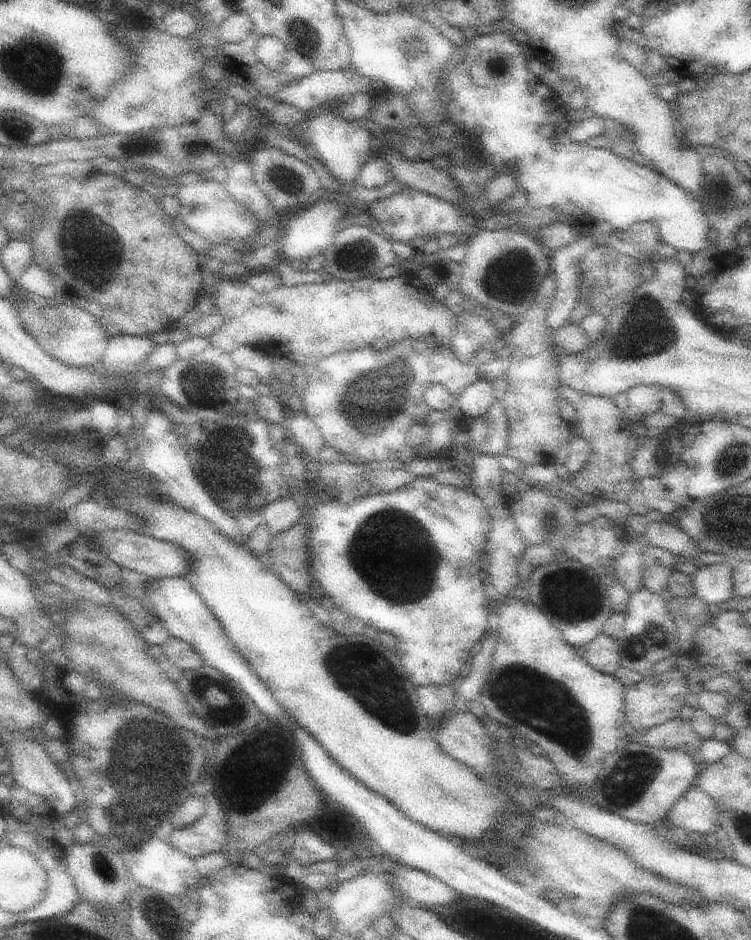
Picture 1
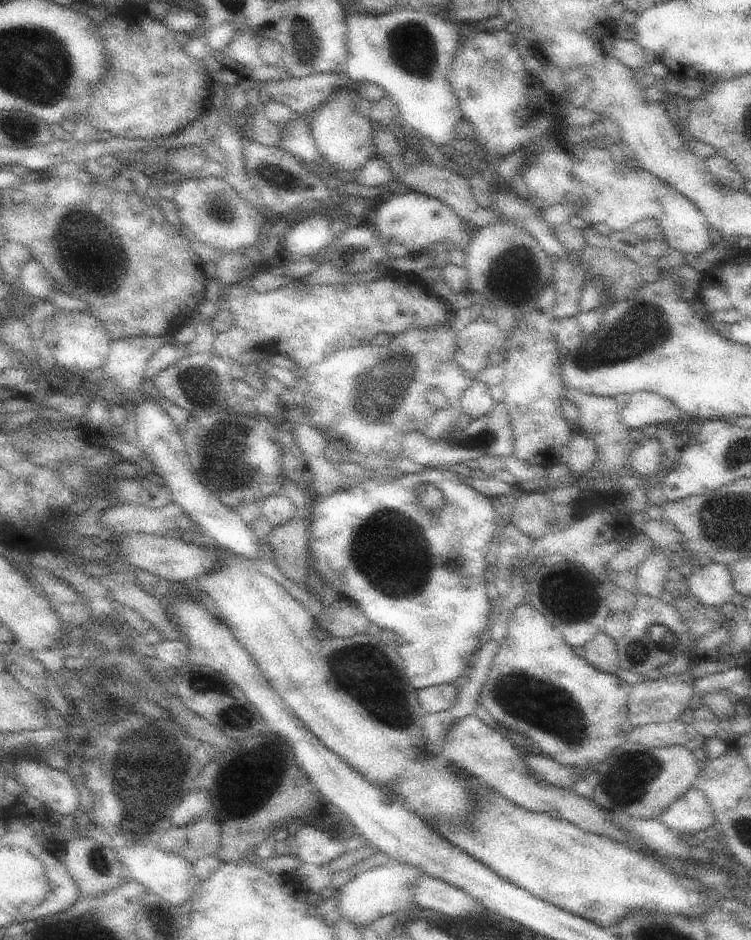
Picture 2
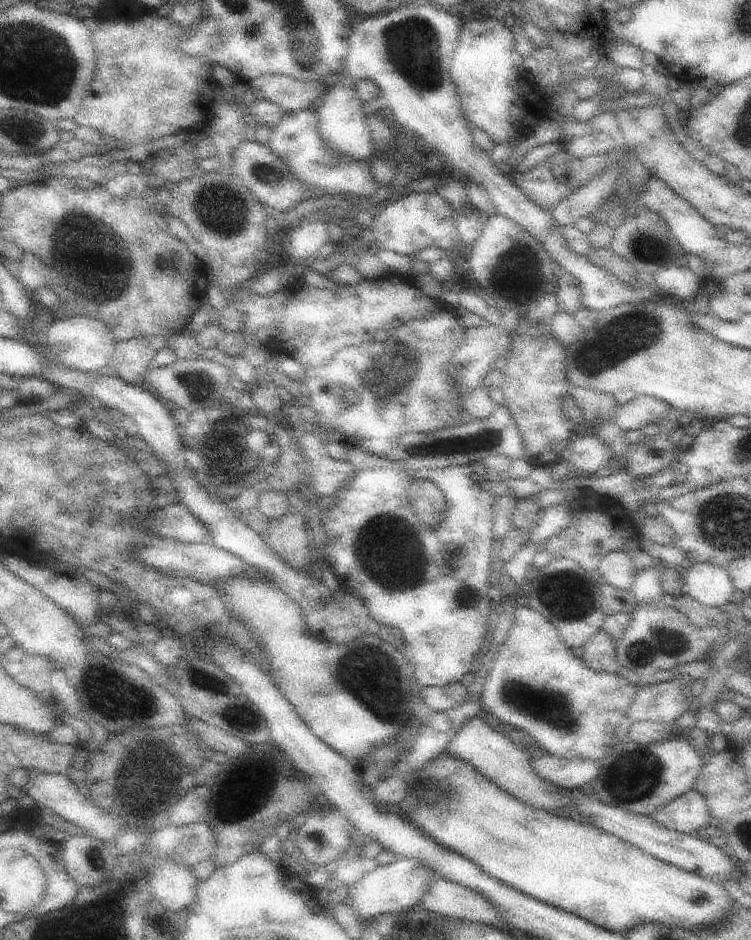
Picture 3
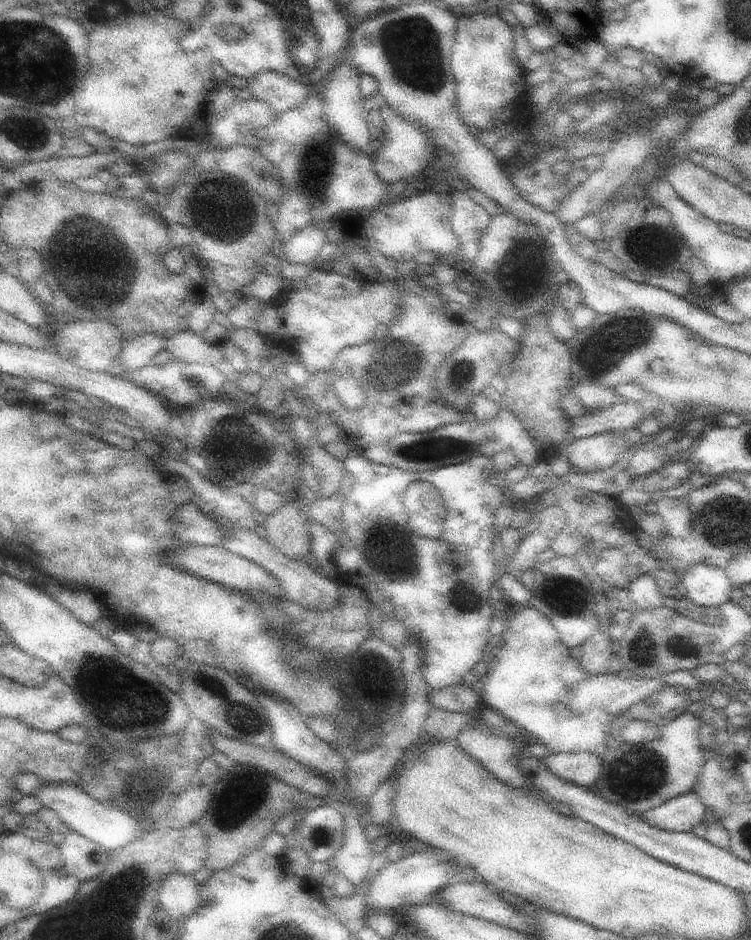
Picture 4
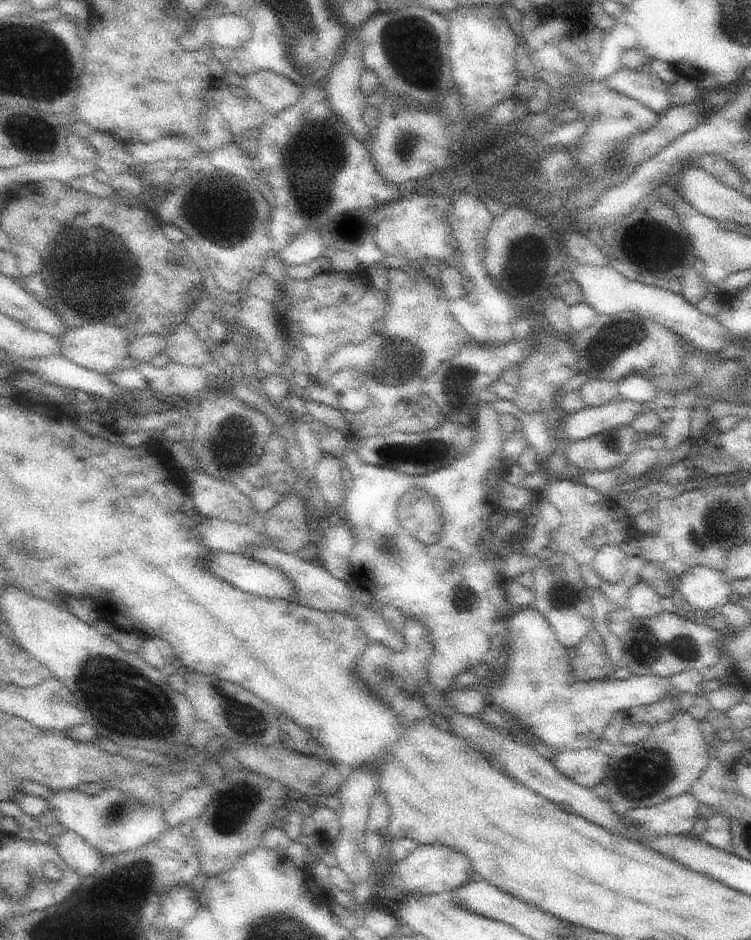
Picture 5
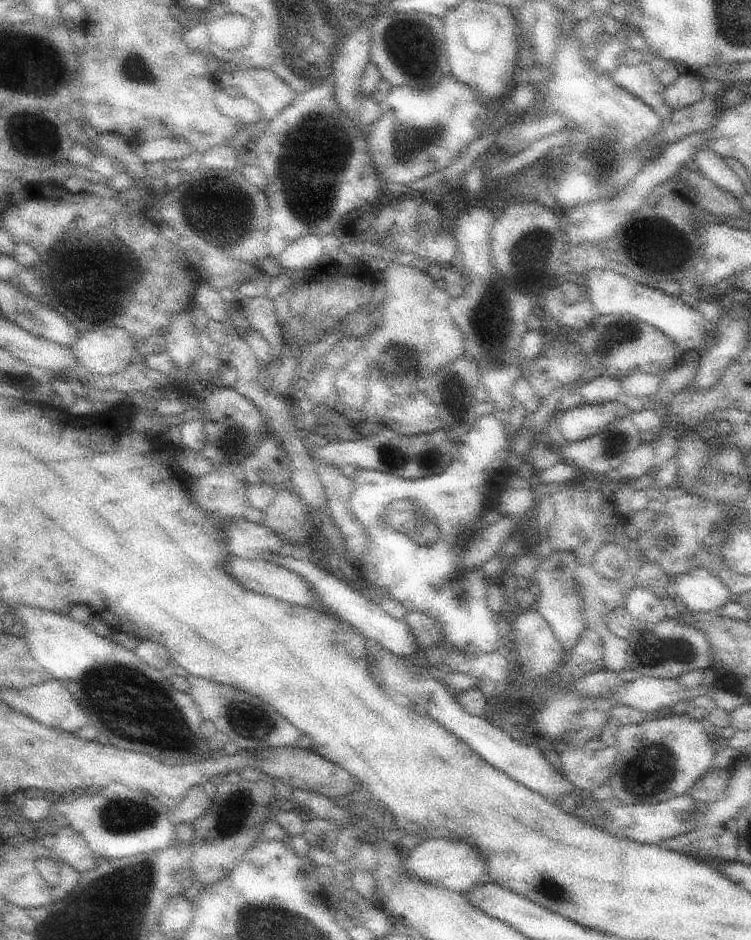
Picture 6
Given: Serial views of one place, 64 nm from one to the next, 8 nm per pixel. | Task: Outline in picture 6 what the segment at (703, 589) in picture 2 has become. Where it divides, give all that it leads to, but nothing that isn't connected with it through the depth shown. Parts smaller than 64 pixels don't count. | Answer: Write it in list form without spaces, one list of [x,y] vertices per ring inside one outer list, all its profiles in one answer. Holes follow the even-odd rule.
[[[695,568],[681,576],[671,576],[671,594],[675,594],[689,612],[715,612],[729,602],[731,590],[721,582],[715,568]]]

